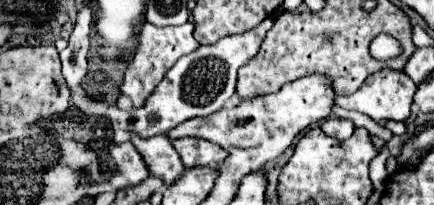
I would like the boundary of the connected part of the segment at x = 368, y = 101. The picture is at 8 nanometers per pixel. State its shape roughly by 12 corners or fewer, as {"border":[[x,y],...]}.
{"border":[[382,68],[336,106],[376,122],[410,116],[416,84]]}

